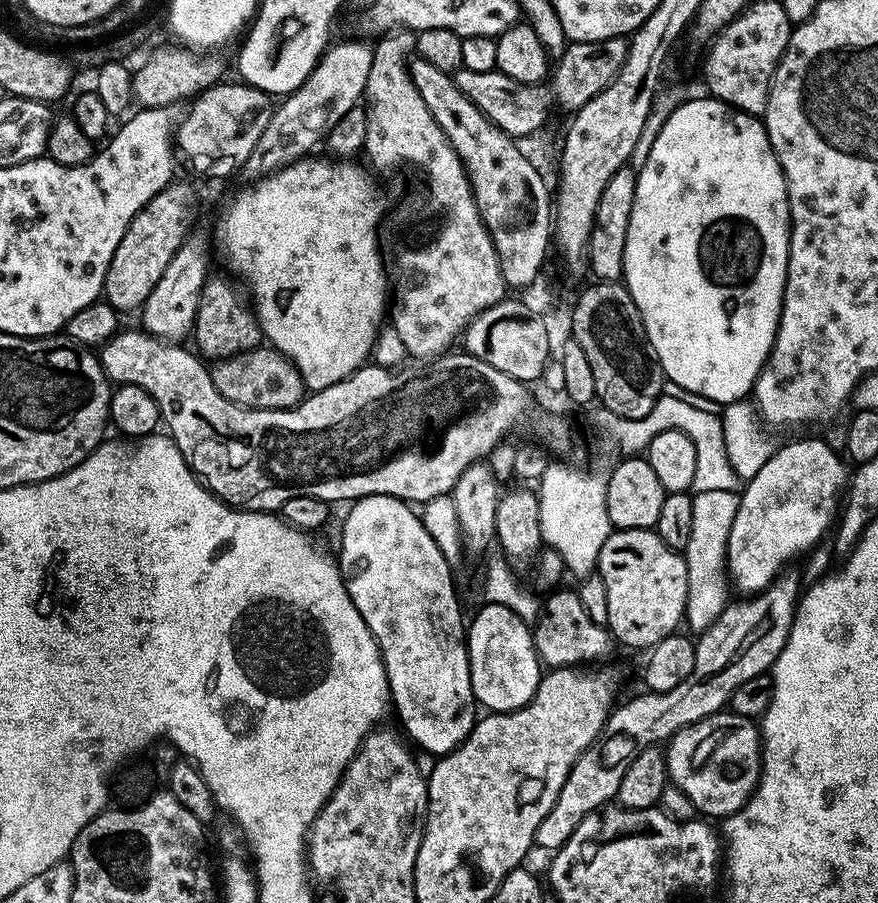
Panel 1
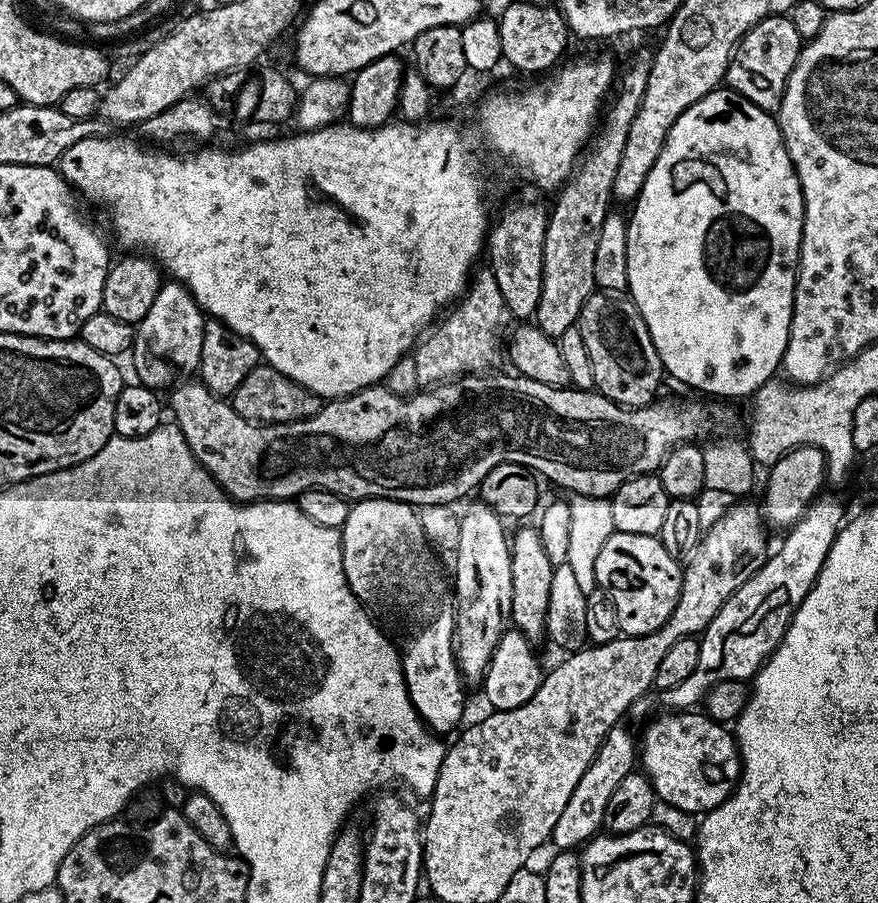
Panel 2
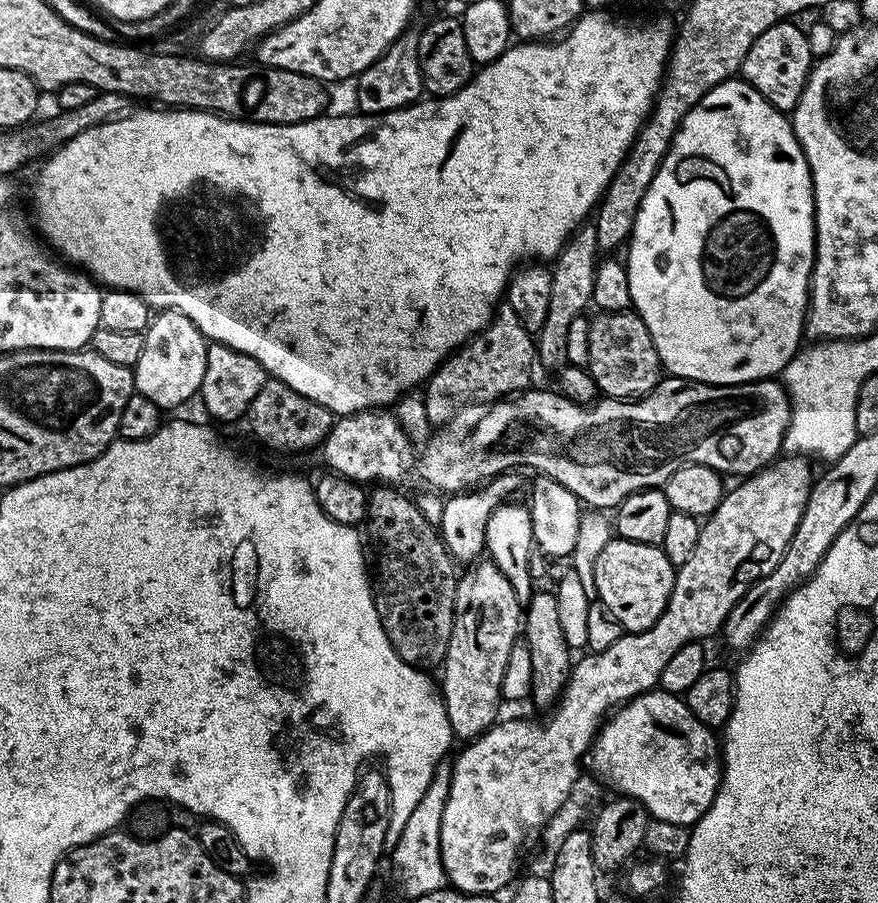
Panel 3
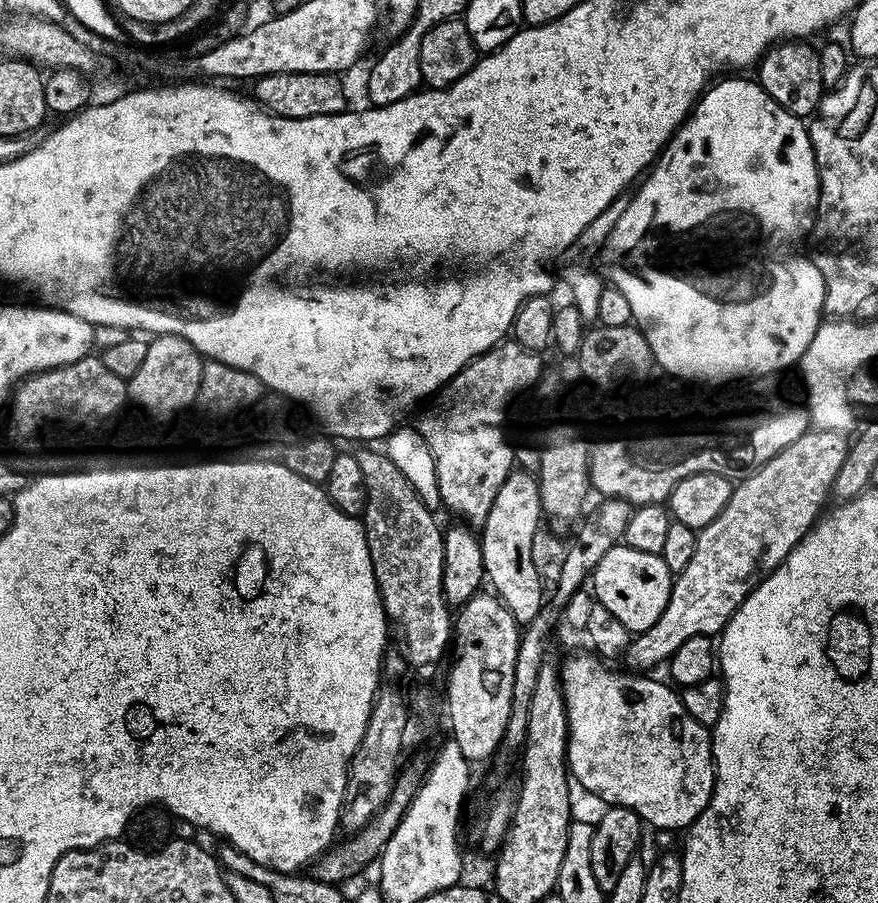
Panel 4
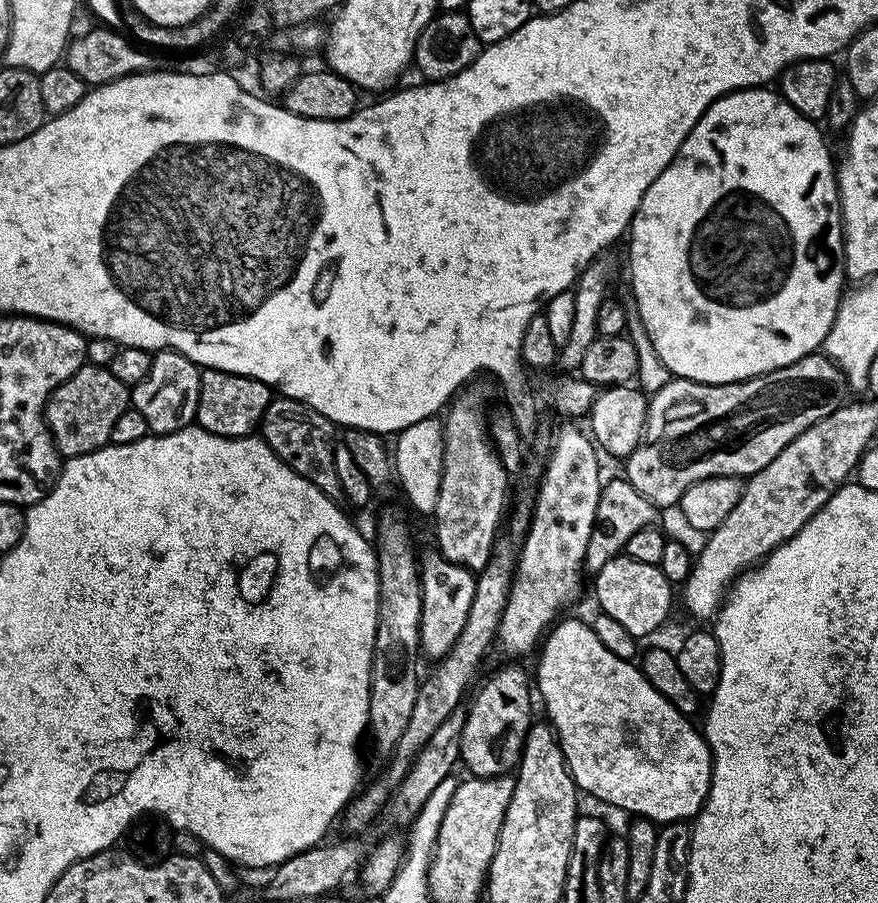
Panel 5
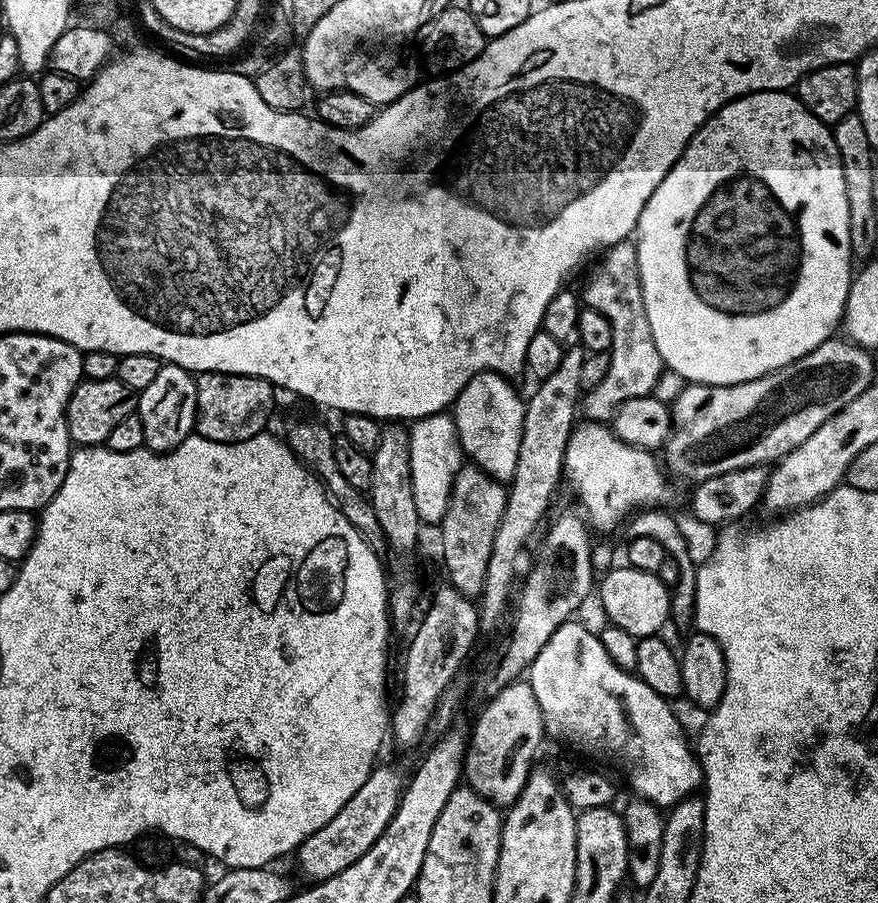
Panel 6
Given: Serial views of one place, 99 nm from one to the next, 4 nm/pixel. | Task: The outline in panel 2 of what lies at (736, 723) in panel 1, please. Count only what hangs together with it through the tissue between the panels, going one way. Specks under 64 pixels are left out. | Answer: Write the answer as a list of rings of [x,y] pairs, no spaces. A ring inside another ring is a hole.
[[[672,710],[664,715],[668,716],[649,719],[643,725],[644,740],[642,736],[638,744],[638,760],[652,781],[657,801],[680,812],[703,814],[714,810],[740,783],[740,750],[735,735],[696,710]]]

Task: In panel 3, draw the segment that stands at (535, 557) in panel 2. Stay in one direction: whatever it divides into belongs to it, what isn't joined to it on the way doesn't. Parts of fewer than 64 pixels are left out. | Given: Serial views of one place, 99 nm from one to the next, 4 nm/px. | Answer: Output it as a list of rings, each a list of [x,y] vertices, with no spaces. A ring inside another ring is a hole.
[[[533,591],[522,612],[522,642],[530,650],[530,674],[532,675],[530,700],[533,700],[538,707],[544,708],[543,710],[551,709],[568,685],[568,675],[572,672],[574,663],[573,649],[567,644],[562,632],[561,619],[558,618],[555,591]]]

